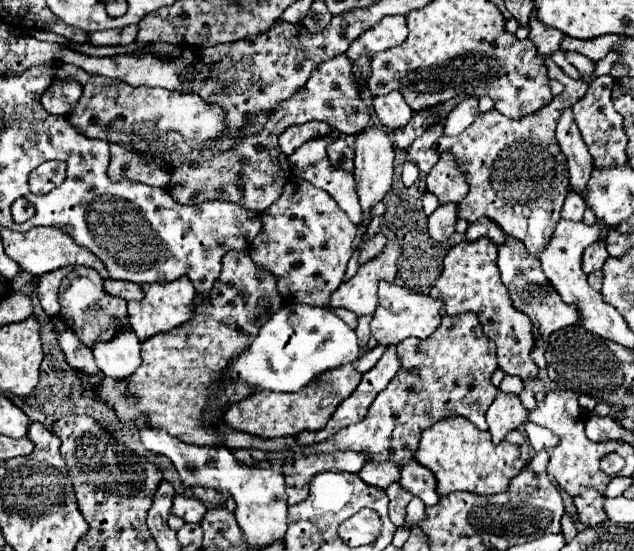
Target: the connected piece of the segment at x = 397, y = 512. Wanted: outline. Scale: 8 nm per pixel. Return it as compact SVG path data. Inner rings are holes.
M398 482L390 484L386 488L386 494L388 494L389 501L389 518L396 524L396 526L402 526L404 524L404 514L406 514L406 506L412 500L412 494L408 490L404 490Z

